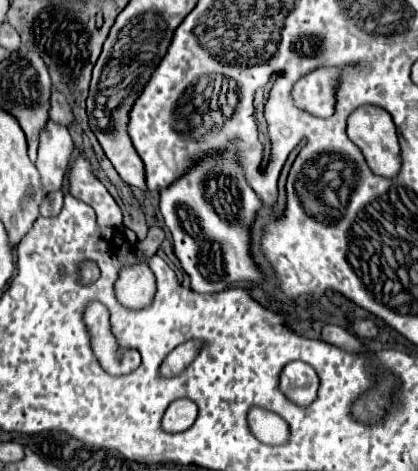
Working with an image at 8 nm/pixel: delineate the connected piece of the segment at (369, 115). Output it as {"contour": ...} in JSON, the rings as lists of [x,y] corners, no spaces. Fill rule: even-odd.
{"contour":[[[365,104],[365,106],[359,106],[357,110],[353,110],[351,116],[347,118],[347,136],[361,148],[361,152],[367,158],[369,168],[375,174],[387,176],[387,178],[393,178],[395,174],[399,174],[401,156],[399,156],[397,132],[395,132],[395,124],[393,124],[391,116],[383,108]]]}

